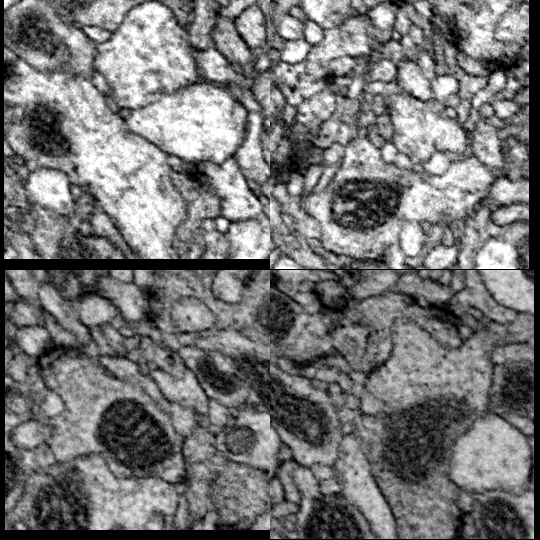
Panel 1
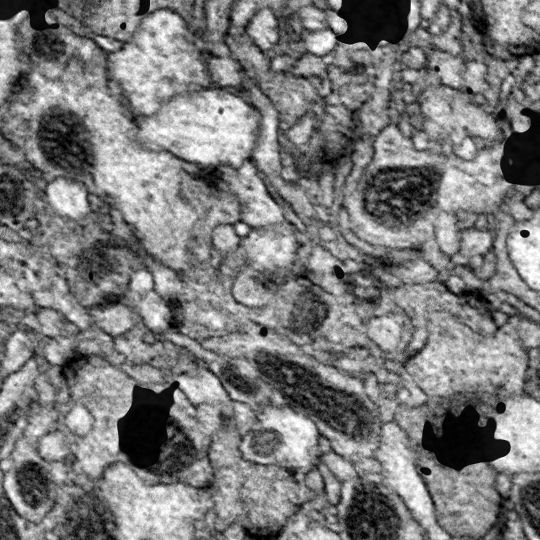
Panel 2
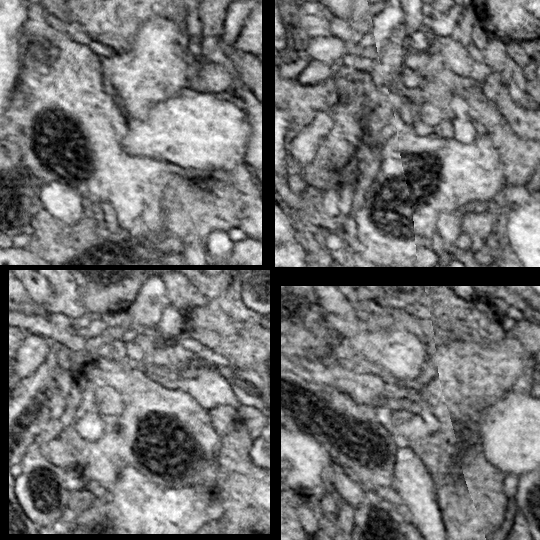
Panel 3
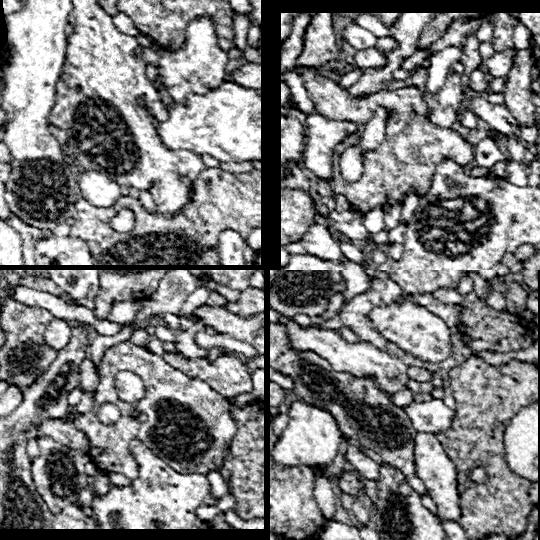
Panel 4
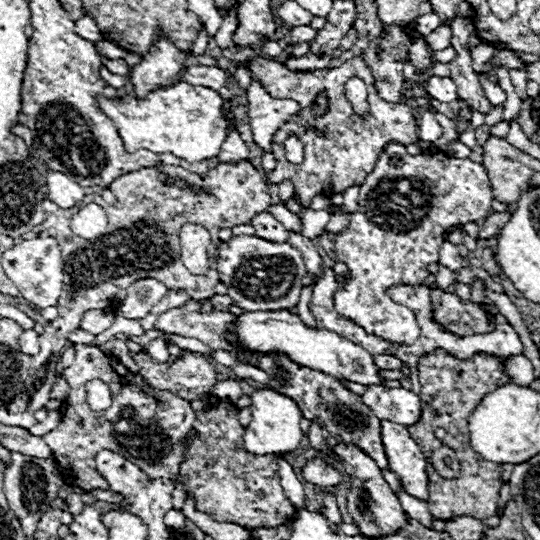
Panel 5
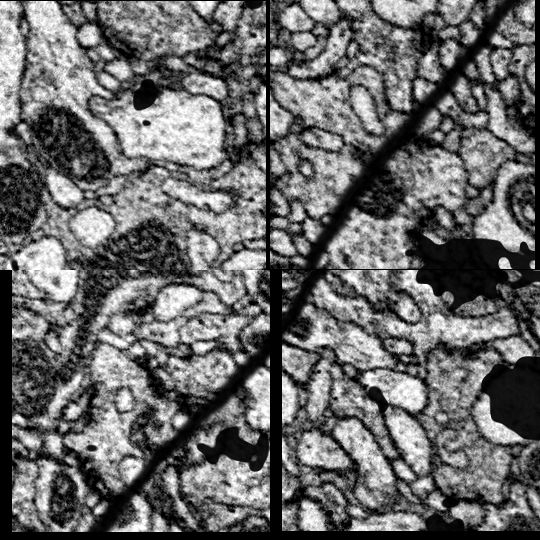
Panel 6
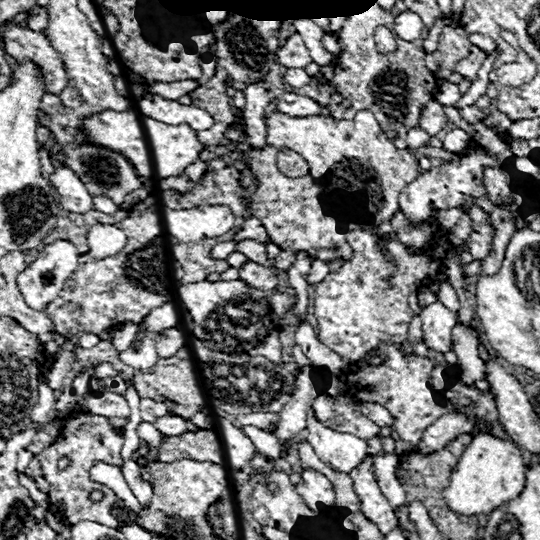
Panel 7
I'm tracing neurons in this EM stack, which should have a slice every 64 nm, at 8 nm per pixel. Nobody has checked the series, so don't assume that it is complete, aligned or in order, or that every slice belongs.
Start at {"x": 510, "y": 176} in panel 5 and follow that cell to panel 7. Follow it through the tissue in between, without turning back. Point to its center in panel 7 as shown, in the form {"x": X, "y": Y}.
{"x": 479, "y": 244}

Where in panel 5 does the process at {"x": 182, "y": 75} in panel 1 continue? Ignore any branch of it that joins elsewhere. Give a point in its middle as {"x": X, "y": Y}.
{"x": 162, "y": 67}

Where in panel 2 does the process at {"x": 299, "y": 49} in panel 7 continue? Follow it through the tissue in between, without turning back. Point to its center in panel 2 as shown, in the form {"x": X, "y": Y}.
{"x": 312, "y": 18}

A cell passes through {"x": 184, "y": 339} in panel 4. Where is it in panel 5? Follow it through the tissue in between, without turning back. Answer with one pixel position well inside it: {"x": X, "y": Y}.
{"x": 158, "y": 351}

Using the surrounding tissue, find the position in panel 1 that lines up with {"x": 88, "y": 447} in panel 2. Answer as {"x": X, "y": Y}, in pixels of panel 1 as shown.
{"x": 61, "y": 438}

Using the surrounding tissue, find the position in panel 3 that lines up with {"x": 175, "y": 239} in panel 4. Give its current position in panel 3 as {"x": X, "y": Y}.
{"x": 137, "y": 246}

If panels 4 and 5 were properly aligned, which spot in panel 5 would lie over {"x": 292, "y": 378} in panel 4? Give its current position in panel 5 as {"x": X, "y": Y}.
{"x": 257, "y": 371}

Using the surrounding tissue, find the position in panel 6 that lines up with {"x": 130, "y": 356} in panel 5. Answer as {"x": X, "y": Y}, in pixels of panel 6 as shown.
{"x": 158, "y": 361}

